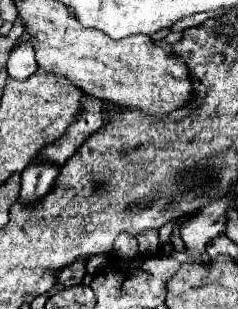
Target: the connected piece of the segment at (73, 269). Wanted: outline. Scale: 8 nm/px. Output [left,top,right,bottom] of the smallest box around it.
[59,260,85,288]

